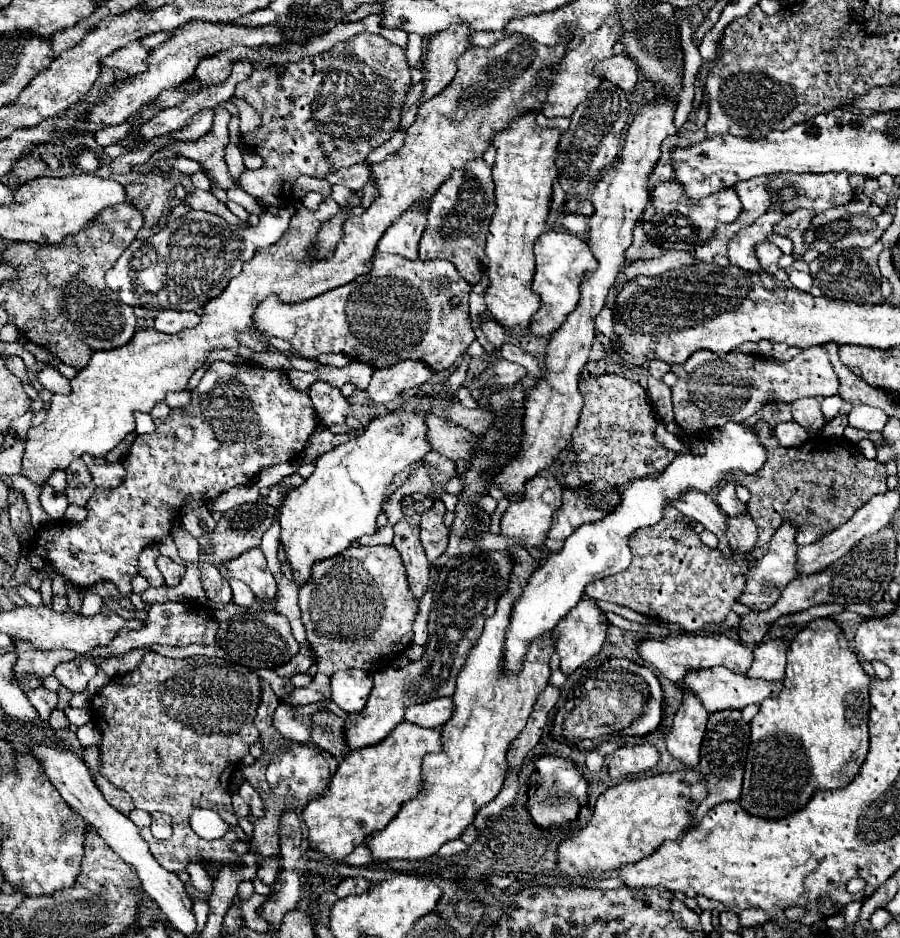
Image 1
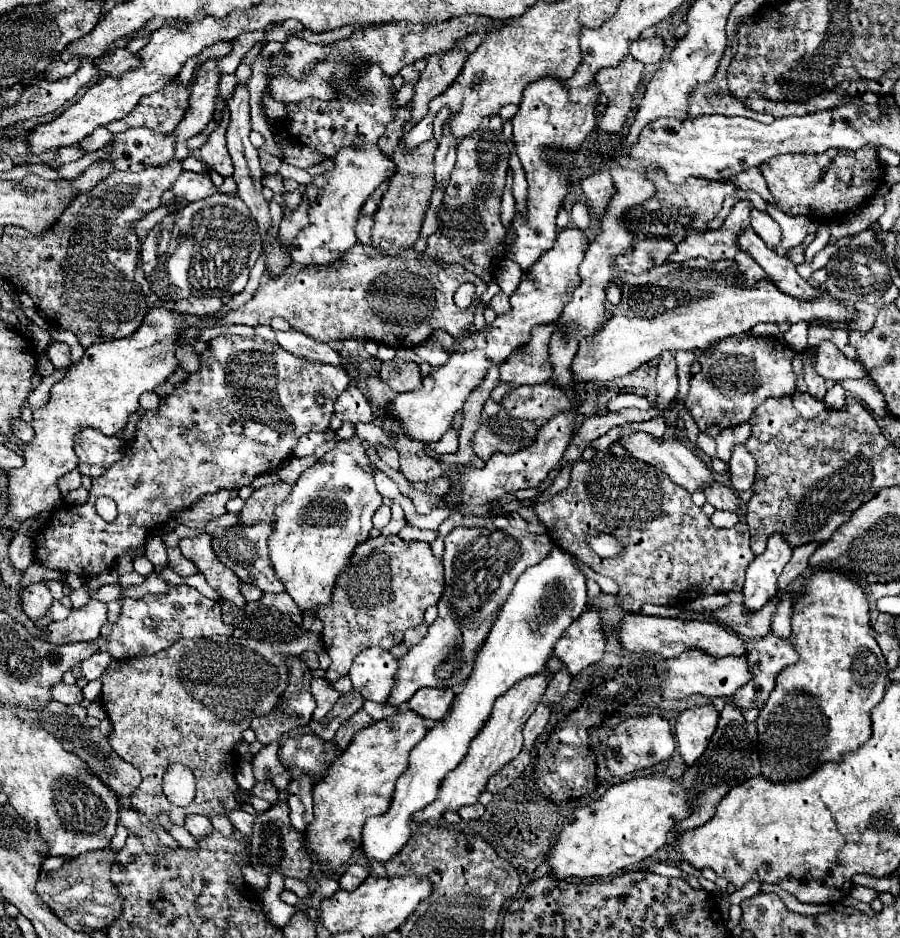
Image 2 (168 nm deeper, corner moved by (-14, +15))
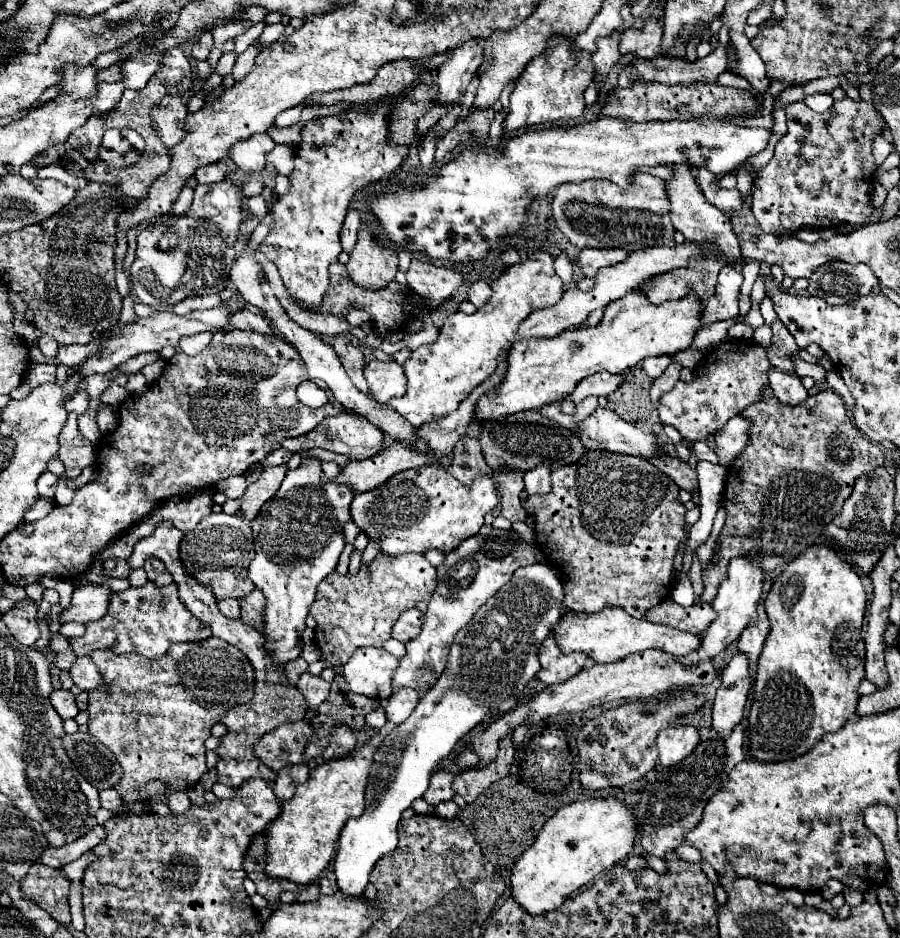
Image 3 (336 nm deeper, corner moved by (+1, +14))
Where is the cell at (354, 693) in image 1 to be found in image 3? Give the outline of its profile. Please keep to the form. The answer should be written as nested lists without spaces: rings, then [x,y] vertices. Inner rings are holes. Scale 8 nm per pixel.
[[[356,648],[342,666],[342,676],[354,694],[386,702],[392,694],[394,668],[396,658],[384,648]]]

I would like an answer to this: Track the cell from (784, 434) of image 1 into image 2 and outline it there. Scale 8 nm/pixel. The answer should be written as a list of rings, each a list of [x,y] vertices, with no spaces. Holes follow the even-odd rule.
[[[795,389],[795,393],[791,395],[795,409],[805,417],[805,419],[813,419],[817,417],[823,409],[825,409],[825,401],[819,401],[815,397],[811,397],[807,391],[799,391]]]

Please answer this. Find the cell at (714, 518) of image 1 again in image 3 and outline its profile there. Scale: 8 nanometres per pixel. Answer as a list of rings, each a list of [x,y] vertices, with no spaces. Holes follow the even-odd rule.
[[[598,406],[598,410],[584,420],[580,442],[586,450],[608,450],[640,458],[654,458],[662,454],[654,434],[642,432],[636,424],[622,420],[612,410]]]

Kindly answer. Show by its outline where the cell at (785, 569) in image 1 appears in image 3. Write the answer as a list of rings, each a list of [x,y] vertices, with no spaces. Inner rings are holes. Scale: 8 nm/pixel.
[[[760,554],[756,558],[732,558],[728,564],[728,580],[724,580],[718,588],[716,598],[712,600],[712,606],[716,610],[716,622],[712,622],[712,626],[708,626],[708,630],[700,636],[702,644],[696,652],[688,654],[686,658],[680,658],[680,662],[700,662],[700,660],[712,660],[718,652],[722,652],[728,644],[732,644],[734,640],[738,640],[738,636],[742,634],[742,630],[750,624],[752,618],[756,618],[756,602],[760,598],[760,590],[762,590],[762,580],[764,580],[764,572],[760,568]]]

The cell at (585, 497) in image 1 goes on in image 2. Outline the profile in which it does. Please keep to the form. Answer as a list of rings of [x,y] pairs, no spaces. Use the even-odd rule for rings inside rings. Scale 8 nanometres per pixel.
[[[599,451],[591,461],[577,461],[571,469],[569,487],[557,493],[553,499],[535,503],[535,511],[543,521],[553,545],[575,555],[579,561],[589,565],[595,573],[611,577],[617,585],[617,601],[623,611],[641,611],[645,603],[683,607],[699,595],[715,595],[727,591],[741,591],[745,581],[745,569],[753,561],[749,547],[751,535],[745,521],[739,521],[731,529],[717,529],[709,517],[691,501],[691,495],[681,485],[675,485],[667,473],[647,465],[635,457],[615,457],[607,451]],[[587,533],[611,533],[619,537],[623,551],[619,557],[599,557],[587,545]]]

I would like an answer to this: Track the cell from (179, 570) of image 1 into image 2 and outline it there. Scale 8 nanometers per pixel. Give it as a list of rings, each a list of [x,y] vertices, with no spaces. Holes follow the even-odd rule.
[[[179,547],[167,549],[167,557],[169,557],[169,569],[175,571],[177,575],[189,577],[189,575],[195,575],[195,573],[197,573],[193,561],[189,561],[187,557],[183,557],[183,555],[179,553]]]

